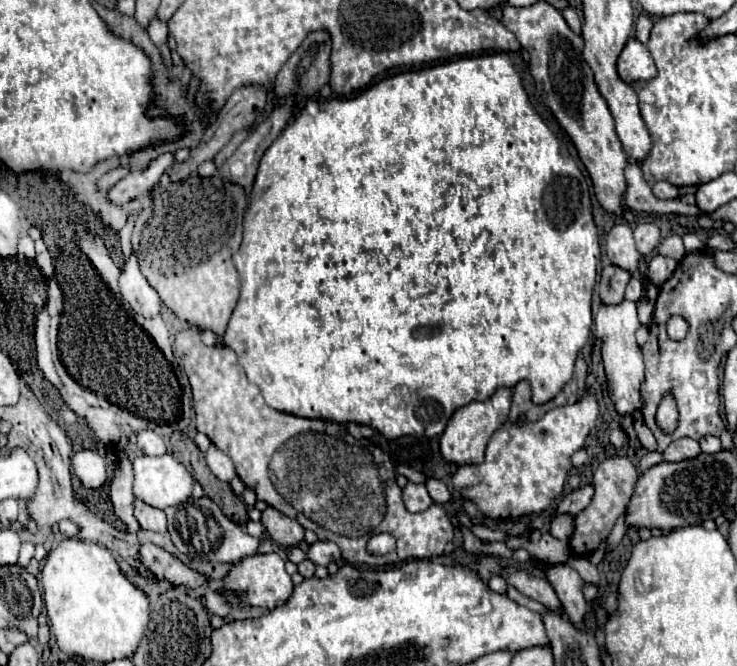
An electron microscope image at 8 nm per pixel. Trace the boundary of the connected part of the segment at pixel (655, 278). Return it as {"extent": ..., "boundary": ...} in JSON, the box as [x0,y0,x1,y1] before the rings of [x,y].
{"extent":[649,255,677,285],"boundary":[[[655,255],[649,263],[649,281],[653,285],[663,285],[663,281],[667,281],[667,277],[671,277],[671,273],[677,269],[677,261],[671,257],[663,257],[663,255]]]}

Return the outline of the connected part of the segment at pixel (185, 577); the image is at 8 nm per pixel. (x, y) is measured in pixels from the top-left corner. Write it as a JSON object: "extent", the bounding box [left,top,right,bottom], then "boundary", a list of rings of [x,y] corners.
{"extent":[139,543,209,587],"boundary":[[[145,543],[139,547],[139,563],[147,573],[151,573],[157,579],[169,581],[171,585],[203,587],[209,583],[209,577],[205,573],[195,571],[193,567],[185,565],[175,555],[171,555],[155,543]]]}

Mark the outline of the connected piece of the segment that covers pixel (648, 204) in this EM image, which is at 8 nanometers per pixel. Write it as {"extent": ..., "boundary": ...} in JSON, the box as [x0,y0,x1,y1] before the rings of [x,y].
{"extent":[625,165,705,217],"boundary":[[[629,165],[627,171],[627,193],[625,193],[625,203],[629,209],[635,211],[645,211],[645,213],[657,213],[657,215],[693,215],[693,217],[701,217],[705,215],[697,205],[689,205],[689,203],[681,203],[679,199],[657,199],[651,191],[651,187],[647,185],[647,181],[643,181],[643,173],[637,165]]]}

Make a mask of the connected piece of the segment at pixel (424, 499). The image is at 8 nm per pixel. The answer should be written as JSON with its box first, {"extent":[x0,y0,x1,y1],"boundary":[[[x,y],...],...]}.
{"extent":[403,483,433,513],"boundary":[[[407,483],[403,487],[403,501],[405,501],[405,507],[411,513],[421,513],[421,511],[429,509],[431,503],[433,503],[427,487],[425,485],[417,485],[417,483]]]}

